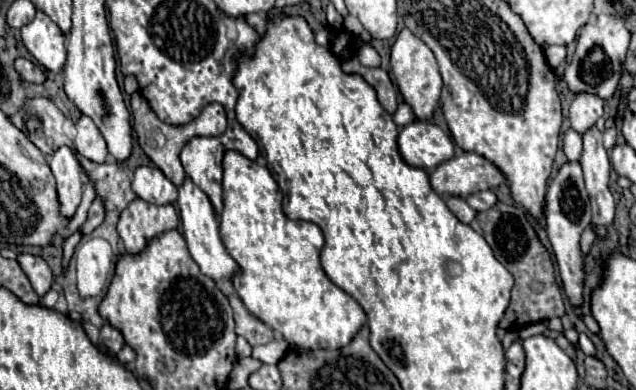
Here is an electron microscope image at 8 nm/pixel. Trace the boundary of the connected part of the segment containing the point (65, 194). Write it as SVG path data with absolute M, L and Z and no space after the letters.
M59 147L49 159L49 167L57 181L59 211L65 219L73 219L83 195L83 169L69 147Z

